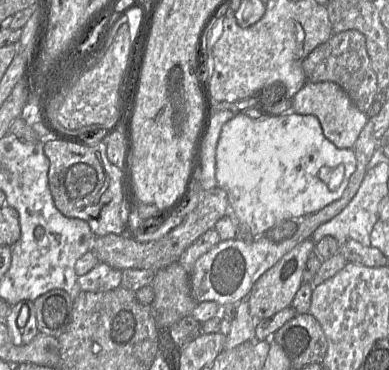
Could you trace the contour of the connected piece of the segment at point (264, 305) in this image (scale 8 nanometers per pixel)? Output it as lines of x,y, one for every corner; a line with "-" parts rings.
311,238
301,241
254,283
246,300
249,305
250,314
255,320
270,317
291,306
296,292
303,284
303,273
308,258
314,250
315,243

